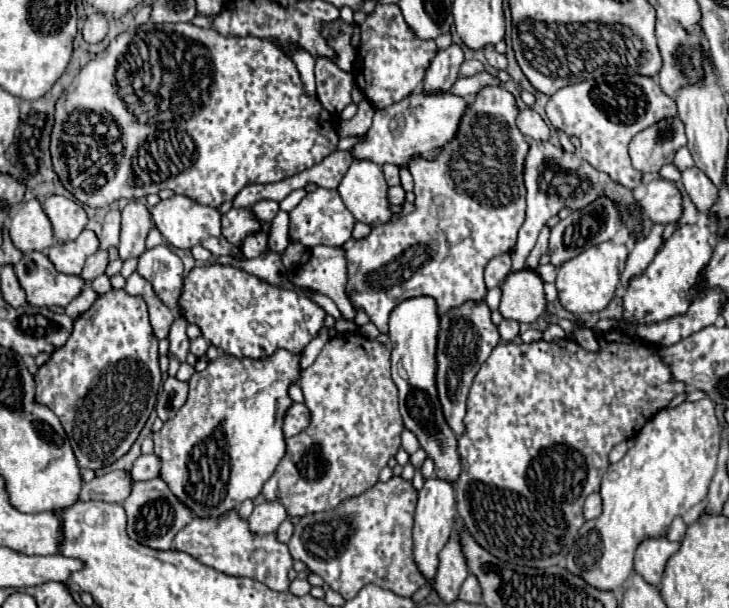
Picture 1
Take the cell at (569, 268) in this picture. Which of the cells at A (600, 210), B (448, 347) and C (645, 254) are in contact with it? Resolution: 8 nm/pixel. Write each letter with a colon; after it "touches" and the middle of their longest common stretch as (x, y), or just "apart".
A: touches (582, 252)
B: apart
C: touches (623, 269)

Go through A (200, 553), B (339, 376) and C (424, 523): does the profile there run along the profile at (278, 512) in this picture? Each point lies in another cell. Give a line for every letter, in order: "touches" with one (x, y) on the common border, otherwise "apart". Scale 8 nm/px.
A: touches (257, 534)
B: touches (282, 506)
C: apart

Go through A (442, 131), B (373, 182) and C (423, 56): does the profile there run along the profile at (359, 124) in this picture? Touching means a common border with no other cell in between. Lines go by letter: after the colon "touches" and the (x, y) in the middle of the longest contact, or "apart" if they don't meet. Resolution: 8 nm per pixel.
A: touches (371, 122)
B: apart
C: touches (370, 103)

